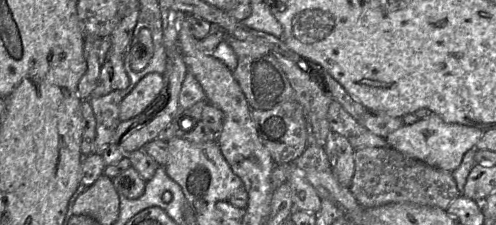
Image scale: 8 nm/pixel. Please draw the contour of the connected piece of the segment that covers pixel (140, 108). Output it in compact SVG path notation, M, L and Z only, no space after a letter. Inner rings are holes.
M151 72L141 78L120 104L119 119L127 121L156 108L155 101L164 86L163 75Z

